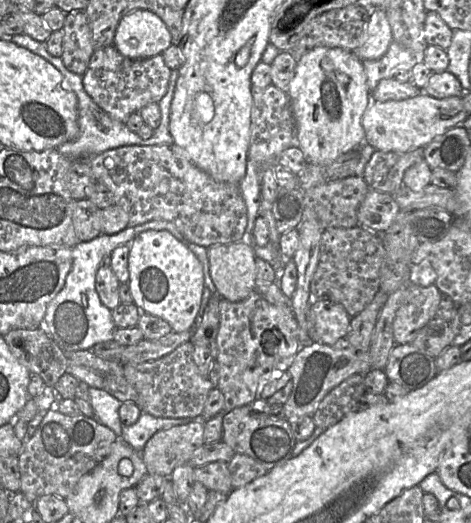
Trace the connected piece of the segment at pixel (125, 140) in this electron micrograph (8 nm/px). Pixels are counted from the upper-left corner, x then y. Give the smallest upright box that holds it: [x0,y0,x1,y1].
[57,68,179,159]

